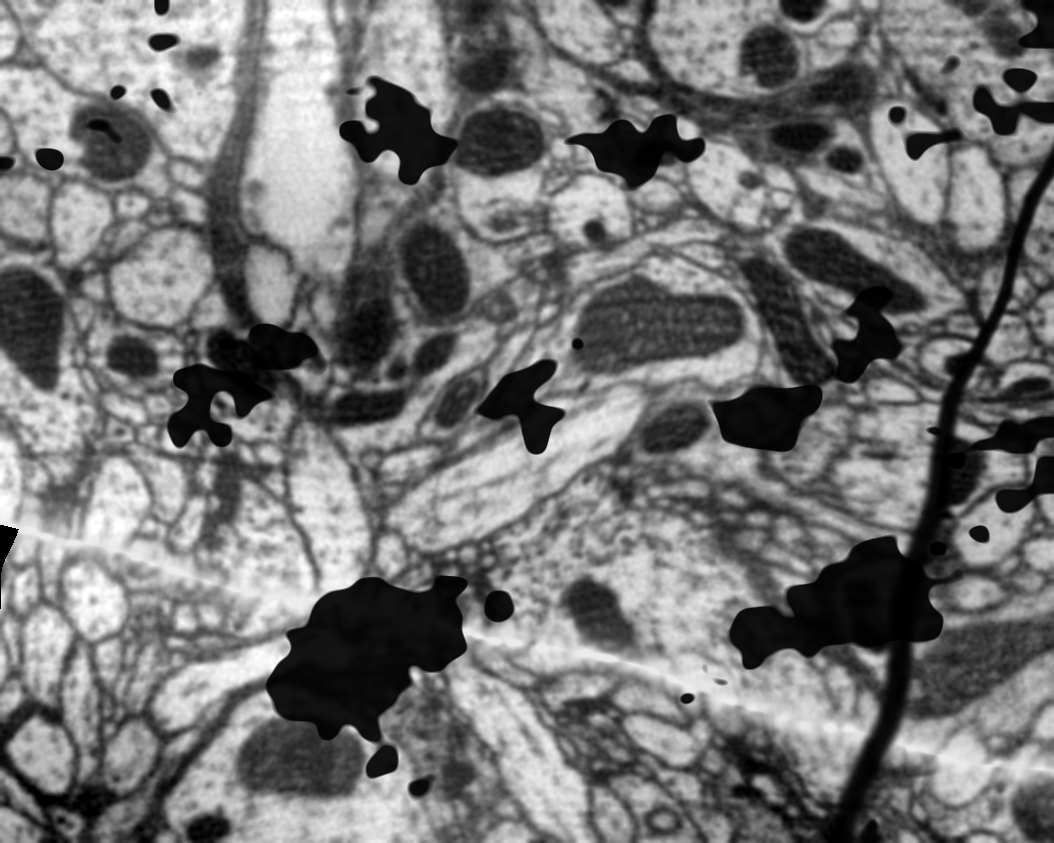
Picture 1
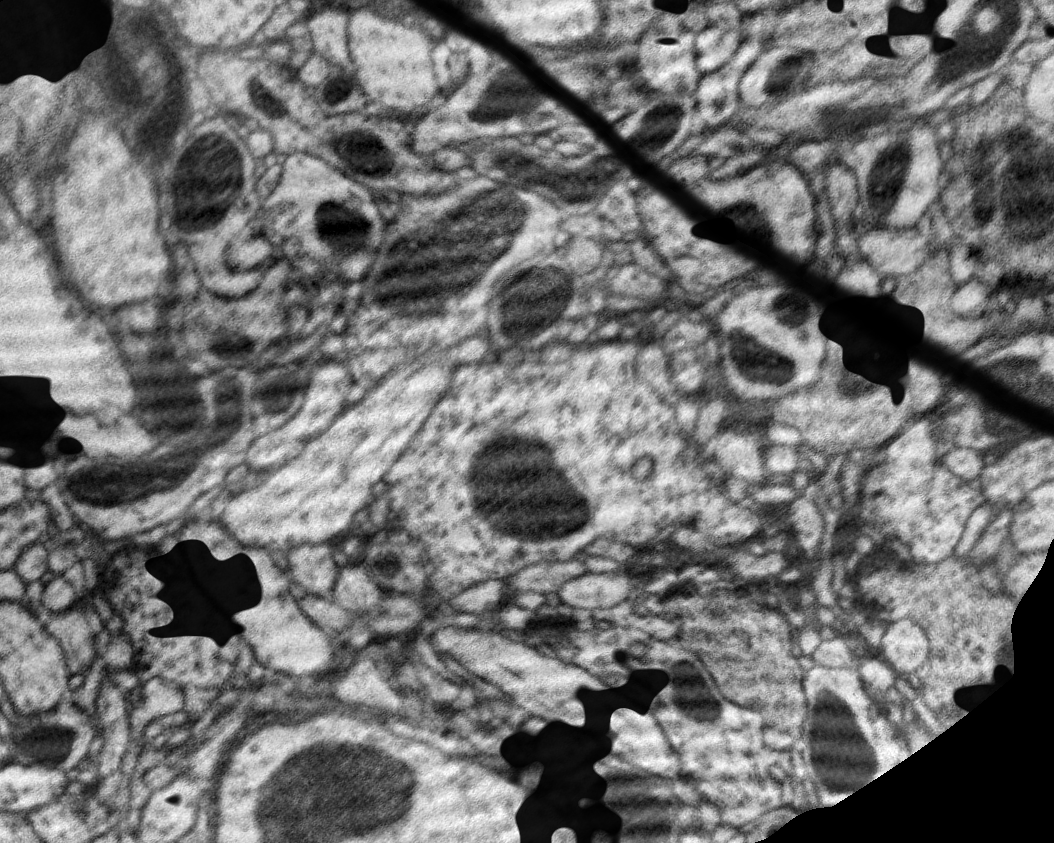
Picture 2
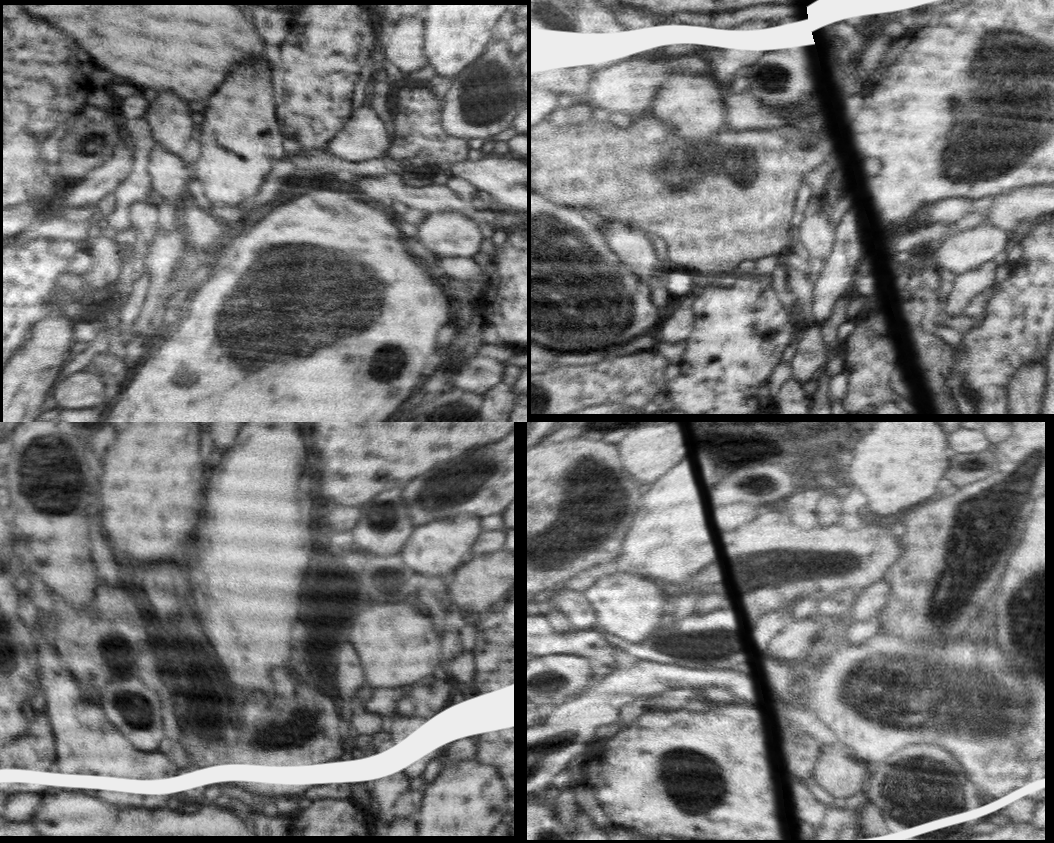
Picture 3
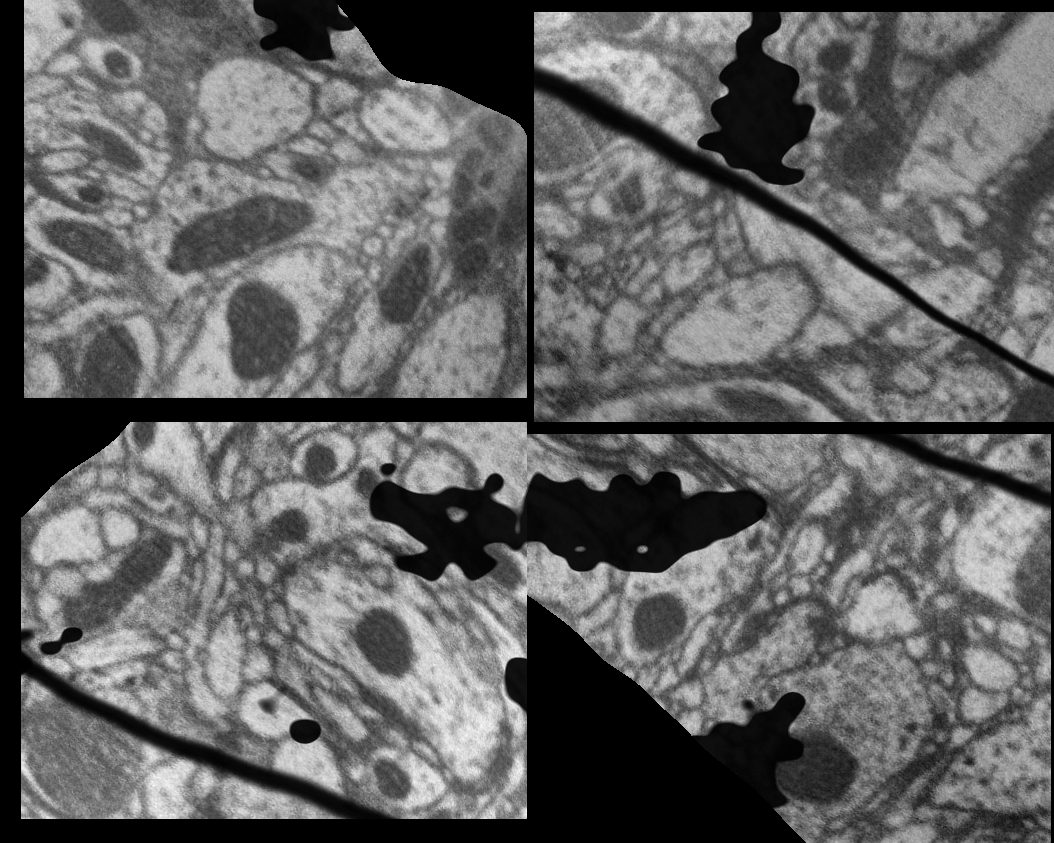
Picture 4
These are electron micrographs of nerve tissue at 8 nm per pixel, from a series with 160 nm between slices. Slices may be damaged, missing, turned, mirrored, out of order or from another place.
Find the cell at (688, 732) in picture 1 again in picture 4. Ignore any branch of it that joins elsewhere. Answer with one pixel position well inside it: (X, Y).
(987, 668)

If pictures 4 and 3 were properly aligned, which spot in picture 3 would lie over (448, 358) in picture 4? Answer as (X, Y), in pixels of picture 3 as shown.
(141, 521)

